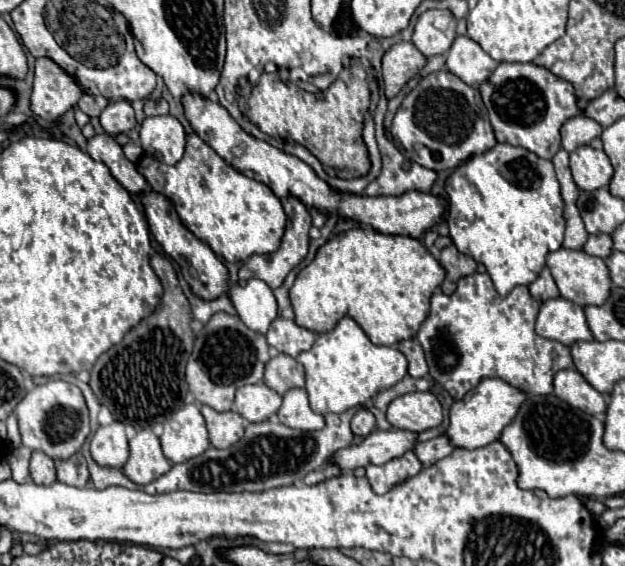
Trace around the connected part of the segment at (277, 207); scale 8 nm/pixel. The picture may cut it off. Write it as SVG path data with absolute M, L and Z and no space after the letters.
M196 134L188 136L186 152L178 164L168 166L156 158L142 156L136 166L154 192L172 200L186 228L208 242L214 254L226 262L244 262L252 254L270 254L280 246L286 228L286 214L280 200L266 184L250 180L226 164Z

